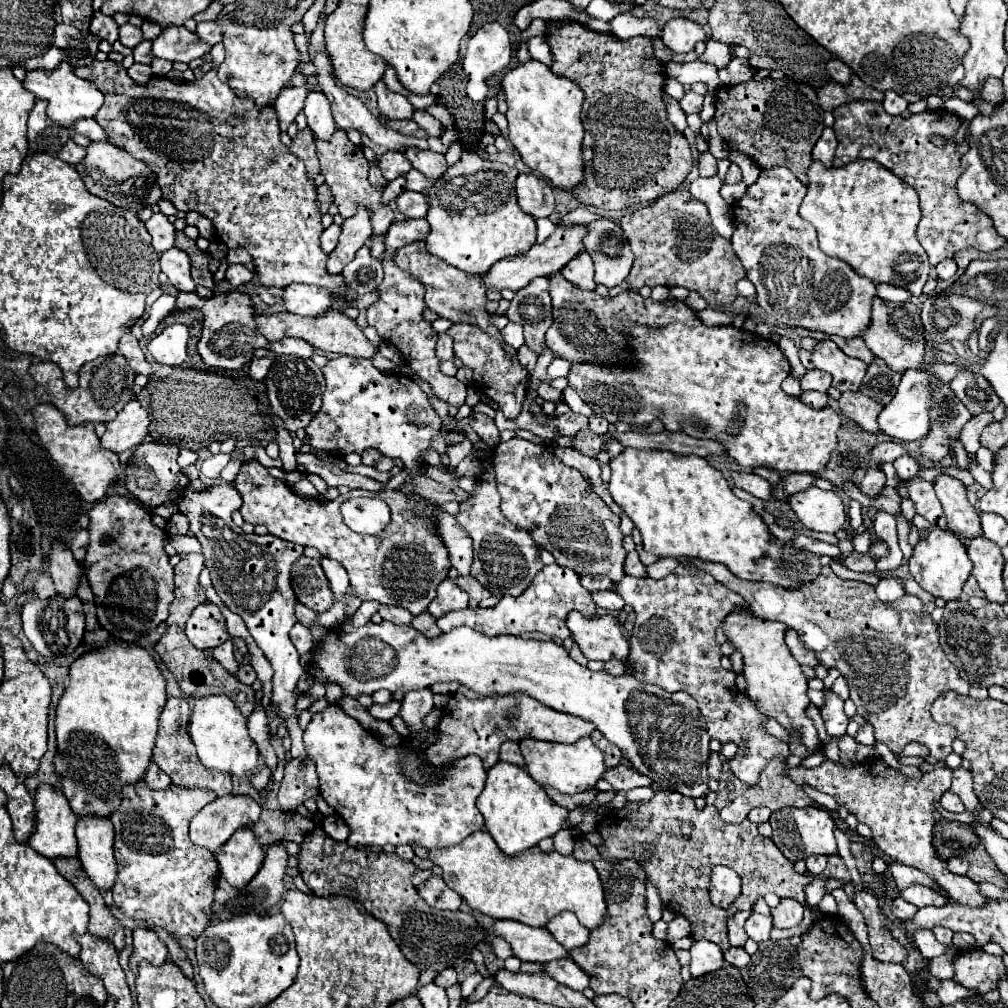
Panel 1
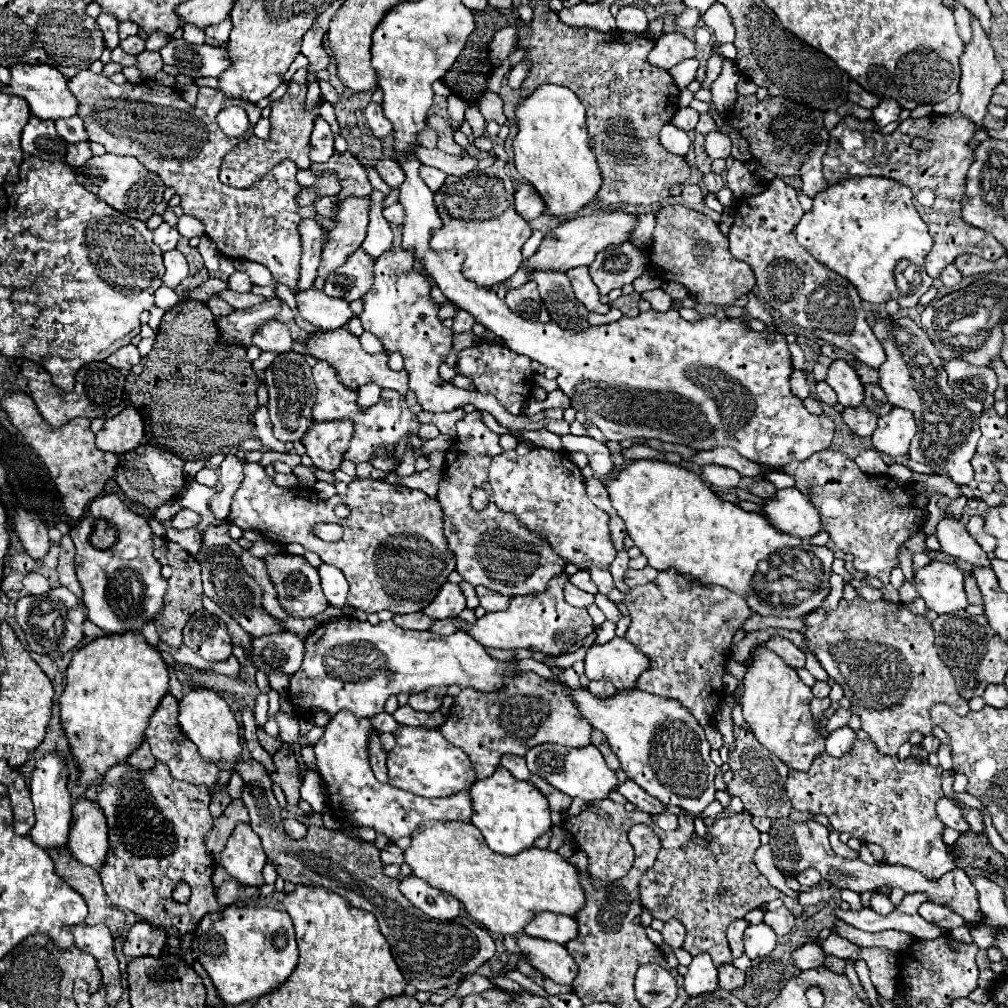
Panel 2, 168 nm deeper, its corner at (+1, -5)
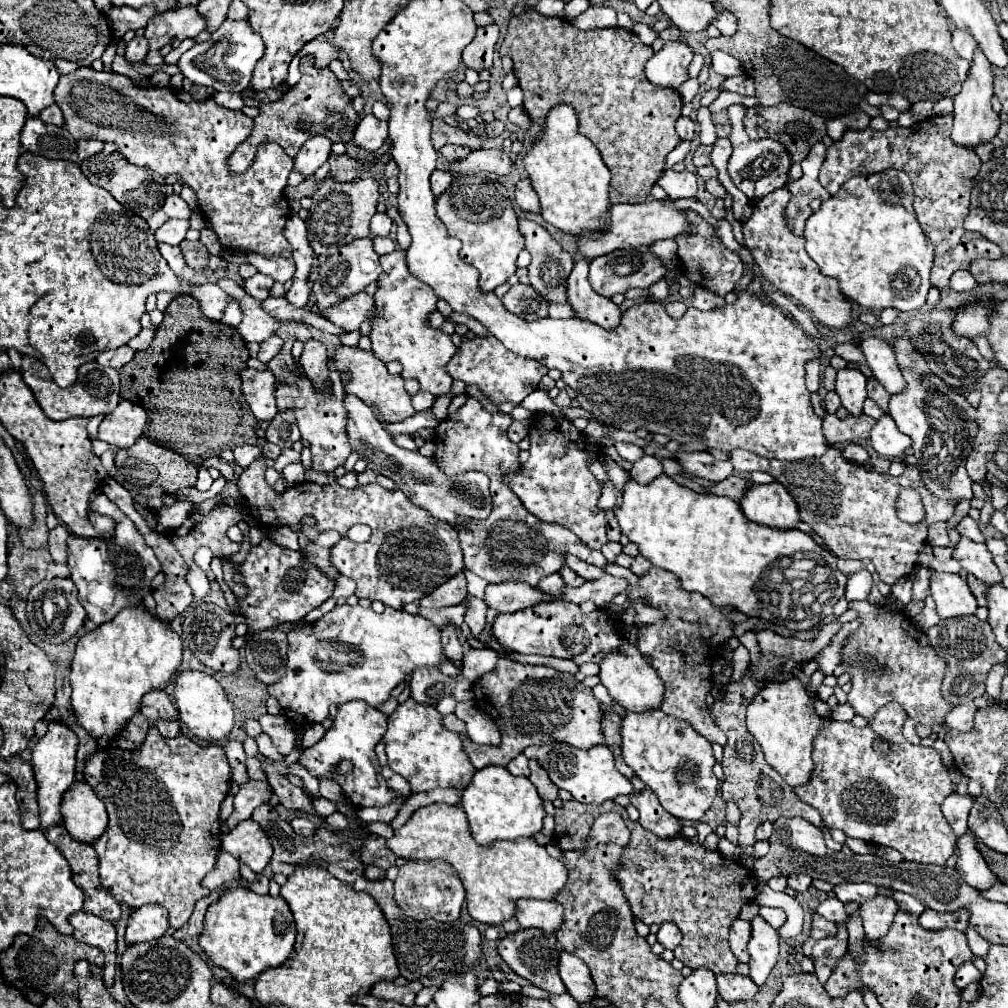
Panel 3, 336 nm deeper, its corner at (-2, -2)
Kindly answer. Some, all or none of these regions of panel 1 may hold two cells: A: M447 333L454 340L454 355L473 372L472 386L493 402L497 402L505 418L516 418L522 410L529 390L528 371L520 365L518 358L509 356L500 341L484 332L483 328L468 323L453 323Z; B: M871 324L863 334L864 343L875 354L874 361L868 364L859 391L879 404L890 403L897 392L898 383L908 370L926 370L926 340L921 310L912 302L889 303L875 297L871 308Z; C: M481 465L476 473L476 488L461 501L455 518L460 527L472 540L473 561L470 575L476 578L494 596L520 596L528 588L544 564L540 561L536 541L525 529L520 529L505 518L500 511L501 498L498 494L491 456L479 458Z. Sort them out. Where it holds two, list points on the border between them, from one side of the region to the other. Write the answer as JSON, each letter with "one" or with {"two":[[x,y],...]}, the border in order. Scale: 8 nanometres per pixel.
{"A":"one","B":{"two":[[875,357],[879,357],[894,371],[898,371],[902,375]]},"C":"one"}

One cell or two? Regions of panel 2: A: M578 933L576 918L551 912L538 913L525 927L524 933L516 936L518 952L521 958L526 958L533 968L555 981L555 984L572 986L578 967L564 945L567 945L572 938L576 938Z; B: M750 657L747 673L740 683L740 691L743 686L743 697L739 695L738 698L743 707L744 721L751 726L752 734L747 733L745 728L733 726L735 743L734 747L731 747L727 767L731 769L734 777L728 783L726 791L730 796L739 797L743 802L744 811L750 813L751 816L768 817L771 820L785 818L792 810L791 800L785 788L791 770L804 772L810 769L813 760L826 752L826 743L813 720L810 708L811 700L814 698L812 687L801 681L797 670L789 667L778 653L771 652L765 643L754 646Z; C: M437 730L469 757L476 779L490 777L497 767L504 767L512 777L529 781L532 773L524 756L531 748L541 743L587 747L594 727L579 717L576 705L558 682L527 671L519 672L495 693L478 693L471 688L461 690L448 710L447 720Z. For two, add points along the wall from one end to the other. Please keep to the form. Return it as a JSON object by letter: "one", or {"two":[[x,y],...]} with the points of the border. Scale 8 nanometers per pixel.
{"A":{"two":[[524,933],[544,939],[563,945]]},"B":{"two":[[753,733],[765,747],[791,769]]},"C":{"two":[[523,757],[506,753],[499,759],[500,766]]}}

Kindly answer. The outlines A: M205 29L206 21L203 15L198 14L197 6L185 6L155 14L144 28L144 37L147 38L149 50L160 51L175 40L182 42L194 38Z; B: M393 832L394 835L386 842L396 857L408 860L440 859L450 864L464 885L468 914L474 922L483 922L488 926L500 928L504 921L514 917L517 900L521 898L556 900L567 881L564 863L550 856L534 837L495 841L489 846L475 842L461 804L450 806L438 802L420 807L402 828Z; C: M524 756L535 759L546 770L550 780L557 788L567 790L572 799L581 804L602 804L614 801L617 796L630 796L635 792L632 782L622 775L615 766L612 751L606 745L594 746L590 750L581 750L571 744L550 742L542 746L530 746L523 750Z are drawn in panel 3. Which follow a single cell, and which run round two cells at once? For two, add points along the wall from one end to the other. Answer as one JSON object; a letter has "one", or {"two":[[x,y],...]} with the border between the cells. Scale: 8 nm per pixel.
{"A":"one","B":"one","C":"one"}

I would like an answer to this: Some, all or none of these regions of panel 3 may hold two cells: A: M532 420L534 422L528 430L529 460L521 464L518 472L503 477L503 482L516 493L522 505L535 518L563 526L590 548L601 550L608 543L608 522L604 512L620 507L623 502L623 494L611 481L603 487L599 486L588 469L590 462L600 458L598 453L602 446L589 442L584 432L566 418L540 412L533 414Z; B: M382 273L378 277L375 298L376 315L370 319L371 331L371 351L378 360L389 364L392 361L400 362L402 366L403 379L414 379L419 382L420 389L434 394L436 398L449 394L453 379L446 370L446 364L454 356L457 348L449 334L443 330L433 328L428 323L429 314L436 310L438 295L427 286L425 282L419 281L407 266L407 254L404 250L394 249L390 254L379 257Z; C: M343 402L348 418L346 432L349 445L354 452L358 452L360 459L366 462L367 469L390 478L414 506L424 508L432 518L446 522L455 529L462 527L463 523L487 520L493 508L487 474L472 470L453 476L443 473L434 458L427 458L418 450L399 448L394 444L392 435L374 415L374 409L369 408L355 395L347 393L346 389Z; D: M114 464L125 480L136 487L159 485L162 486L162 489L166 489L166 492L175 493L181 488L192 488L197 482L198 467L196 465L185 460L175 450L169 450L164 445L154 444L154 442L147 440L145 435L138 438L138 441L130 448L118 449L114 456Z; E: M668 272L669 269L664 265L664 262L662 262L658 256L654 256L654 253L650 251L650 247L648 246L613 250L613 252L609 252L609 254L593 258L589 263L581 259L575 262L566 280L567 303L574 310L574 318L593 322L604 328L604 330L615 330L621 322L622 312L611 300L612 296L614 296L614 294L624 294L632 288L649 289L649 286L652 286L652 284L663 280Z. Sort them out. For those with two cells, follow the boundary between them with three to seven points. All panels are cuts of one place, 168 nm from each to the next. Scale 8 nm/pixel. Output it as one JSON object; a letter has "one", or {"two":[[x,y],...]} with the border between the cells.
{"A":{"two":[[601,487],[597,506],[604,511]]},"B":"one","C":"one","D":"one","E":{"two":[[589,263],[587,275],[589,284],[595,291],[610,298]]}}

